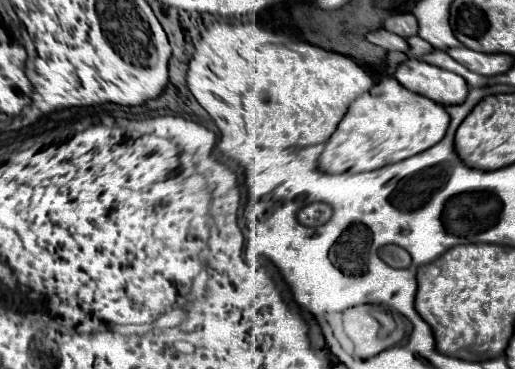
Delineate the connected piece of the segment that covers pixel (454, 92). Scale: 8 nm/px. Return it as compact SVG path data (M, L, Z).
M407 58L395 70L395 78L407 90L431 98L443 106L459 104L467 98L469 86L459 78L459 74L451 74L449 70L431 66L417 58Z

